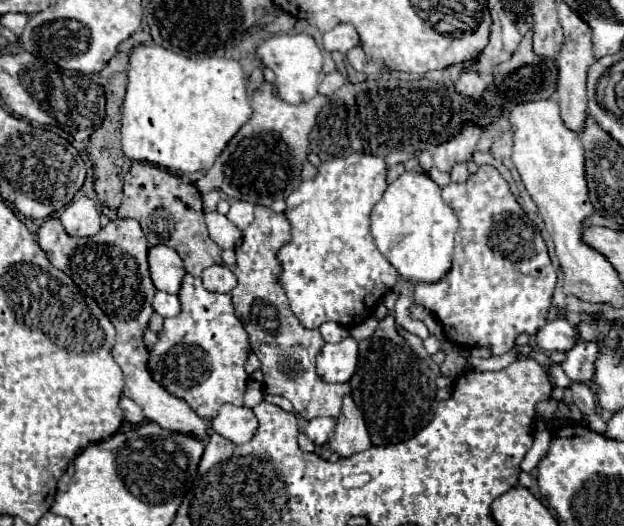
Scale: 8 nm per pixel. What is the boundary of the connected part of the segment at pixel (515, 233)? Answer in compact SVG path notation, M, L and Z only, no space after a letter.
M482 165L466 183L450 183L442 189L442 199L460 221L450 271L436 283L416 283L414 303L430 309L444 327L446 339L460 349L484 347L492 355L504 355L516 347L520 333L534 335L548 317L556 287L556 269L550 263L540 229L516 203L504 177L490 165Z

